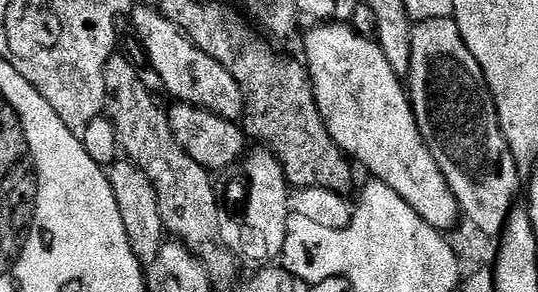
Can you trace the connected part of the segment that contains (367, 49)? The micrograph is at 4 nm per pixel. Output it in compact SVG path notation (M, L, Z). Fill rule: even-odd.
M324 21L312 25L312 30L303 38L303 50L307 53L305 65L325 128L348 159L356 163L359 161L374 181L393 188L393 192L397 192L397 196L401 196L401 200L405 200L405 204L409 204L409 208L413 208L425 224L434 230L448 232L461 222L461 211L441 168L437 168L437 160L433 160L421 136L404 79L389 68L389 60L385 60L385 52L381 52L378 41L374 37L366 38L358 34L351 26L343 22Z

